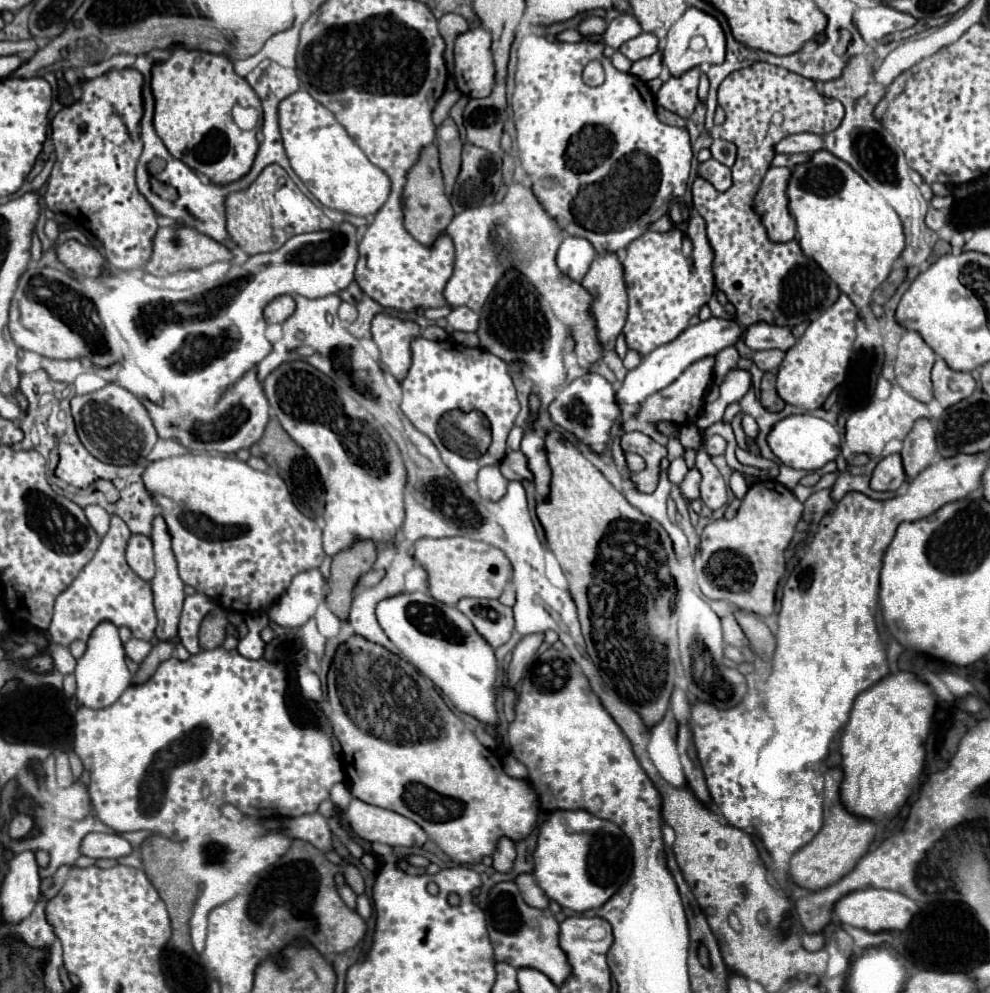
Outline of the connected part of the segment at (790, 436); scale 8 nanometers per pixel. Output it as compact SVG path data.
M809 413L803 415L791 415L781 419L769 433L767 437L769 447L773 449L773 453L787 465L793 469L803 469L803 471L817 471L821 469L825 463L835 461L841 453L841 435L837 431L835 425L831 425L825 419L813 417Z

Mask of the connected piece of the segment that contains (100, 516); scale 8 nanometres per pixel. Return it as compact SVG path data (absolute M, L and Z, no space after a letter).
M87 505L85 515L87 515L91 527L97 531L97 535L103 537L107 533L107 529L109 529L109 519L111 519L109 513L99 505Z

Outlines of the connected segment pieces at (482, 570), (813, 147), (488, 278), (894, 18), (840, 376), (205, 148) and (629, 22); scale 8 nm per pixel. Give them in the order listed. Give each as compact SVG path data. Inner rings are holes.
M445 537L445 539L419 539L415 543L413 557L425 567L429 575L429 593L445 605L457 605L463 597L487 597L497 599L511 579L511 563L507 555L483 541L469 537Z
M797 133L785 137L775 151L777 153L817 153L823 149L823 137L815 133Z
M519 183L509 187L509 195L503 203L493 203L489 207L465 209L455 215L451 225L447 227L447 235L455 247L455 263L453 275L447 281L443 297L449 309L467 305L473 311L479 311L487 301L487 295L495 287L495 281L503 277L503 273L511 267L519 269L527 279L539 289L539 293L549 301L553 313L563 321L569 333L575 339L575 357L577 363L589 369L603 353L597 341L595 321L591 317L591 295L575 281L567 281L563 273L559 273L555 265L555 253L565 237L565 233L557 227L557 223L543 211L539 201L535 199L529 187ZM517 219L517 233L515 229Z
M877 5L867 9L853 11L853 23L861 33L867 47L875 49L875 45L889 33L901 33L903 29L915 25L915 17L907 13L899 13L889 5Z
M841 293L839 299L829 309L825 309L805 329L803 337L785 353L785 359L777 373L777 391L785 403L803 407L807 411L823 407L831 391L845 379L847 365L853 353L855 319L857 319L857 307L845 293Z
M175 43L171 57L153 65L151 91L155 97L155 131L167 149L171 149L173 157L187 161L191 169L207 175L217 185L237 181L251 169L255 149L259 147L255 137L257 129L239 129L231 117L231 109L239 103L259 111L259 97L255 97L251 85L235 73L233 61L227 55L185 49Z
M621 13L619 17L615 17L609 23L607 31L603 33L603 41L605 41L605 45L609 45L613 49L619 49L625 41L637 37L639 33L641 33L639 21L631 13Z

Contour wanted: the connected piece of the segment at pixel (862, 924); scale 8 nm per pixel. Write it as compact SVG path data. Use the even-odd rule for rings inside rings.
M867 887L867 889L859 889L859 891L851 891L851 893L843 895L835 903L833 911L841 919L841 923L847 923L851 927L859 927L859 929L867 929L867 931L895 931L895 929L903 931L909 925L909 921L913 919L913 915L919 913L919 907L915 901L911 901L903 893Z

